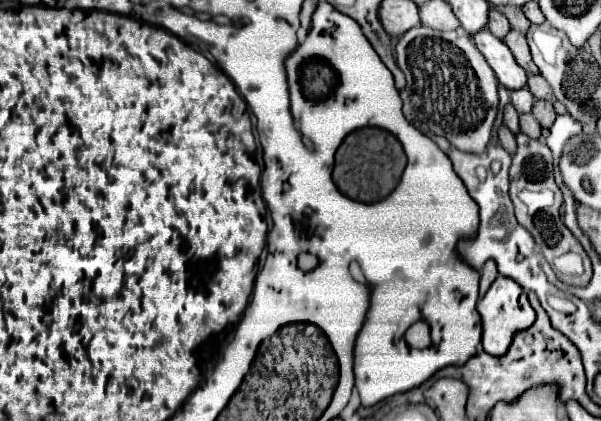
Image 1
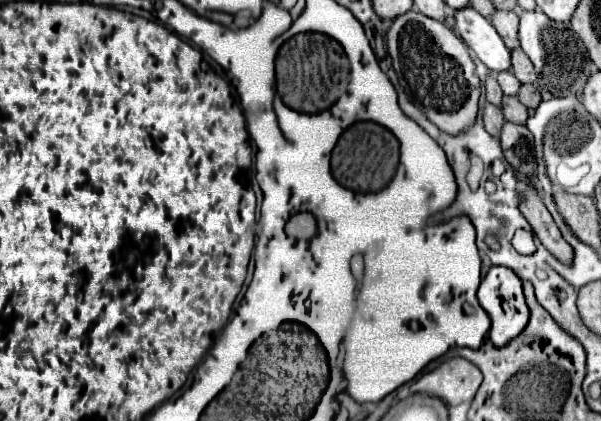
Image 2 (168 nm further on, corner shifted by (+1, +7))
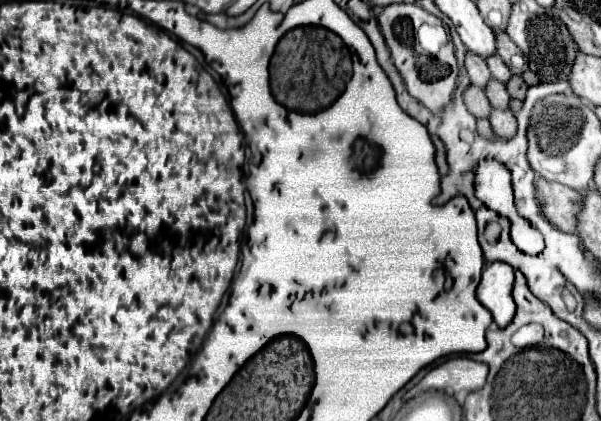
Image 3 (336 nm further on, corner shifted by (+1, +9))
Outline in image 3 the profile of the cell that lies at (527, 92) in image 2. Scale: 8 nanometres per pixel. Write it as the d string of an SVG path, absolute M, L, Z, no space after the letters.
M512 76L512 78L508 80L506 88L508 88L508 94L510 94L512 98L518 98L518 100L524 100L524 98L526 98L528 86L526 86L526 82L524 82L520 76Z

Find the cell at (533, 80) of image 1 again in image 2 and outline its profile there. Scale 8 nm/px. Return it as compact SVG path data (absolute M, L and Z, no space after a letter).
M512 50L512 72L514 76L520 80L520 82L534 82L536 80L536 72L534 72L534 66L530 64L530 58L520 50Z

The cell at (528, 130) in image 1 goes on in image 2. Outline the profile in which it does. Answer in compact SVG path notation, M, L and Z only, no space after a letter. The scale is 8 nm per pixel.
M502 96L500 108L502 108L504 120L514 122L514 124L526 124L528 110L526 110L526 106L516 96Z

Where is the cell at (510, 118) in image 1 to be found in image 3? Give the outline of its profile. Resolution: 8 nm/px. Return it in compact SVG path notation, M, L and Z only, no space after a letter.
M468 52L466 54L466 70L470 74L470 80L474 86L480 86L480 88L486 88L486 82L492 78L490 70L486 68L486 60Z

